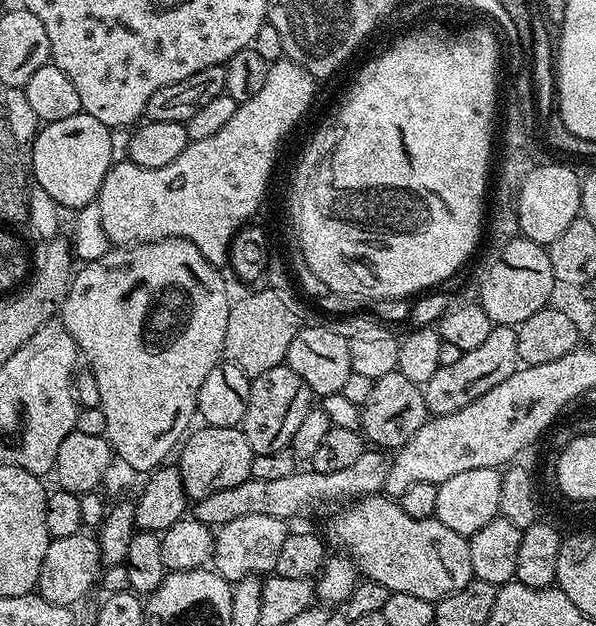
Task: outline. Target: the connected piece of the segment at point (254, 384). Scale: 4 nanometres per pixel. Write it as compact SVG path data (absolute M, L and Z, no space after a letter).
M286 363L252 377L249 386L247 414L243 431L254 454L271 454L289 447L295 429L303 422L307 410L314 403L313 391Z

